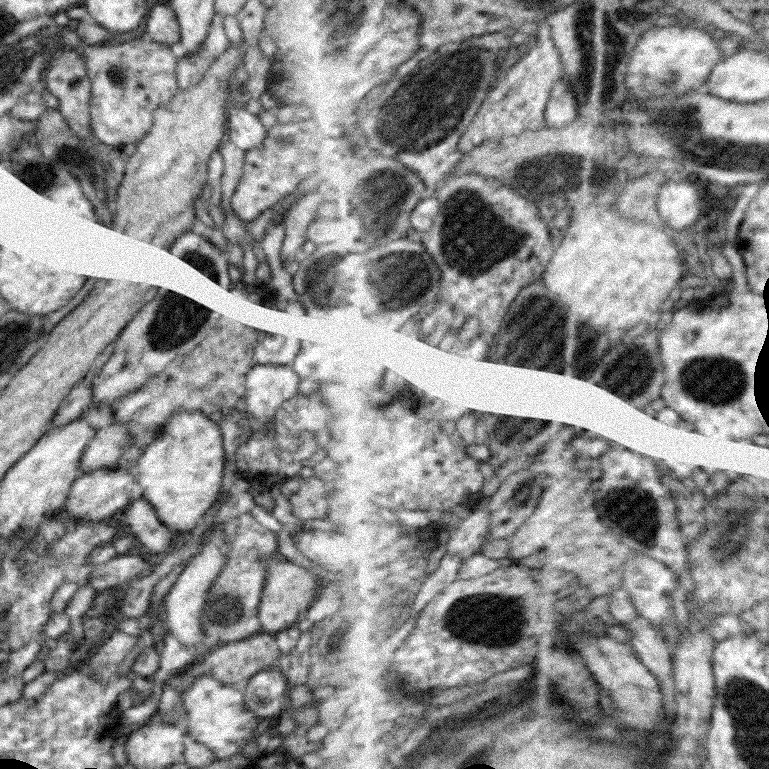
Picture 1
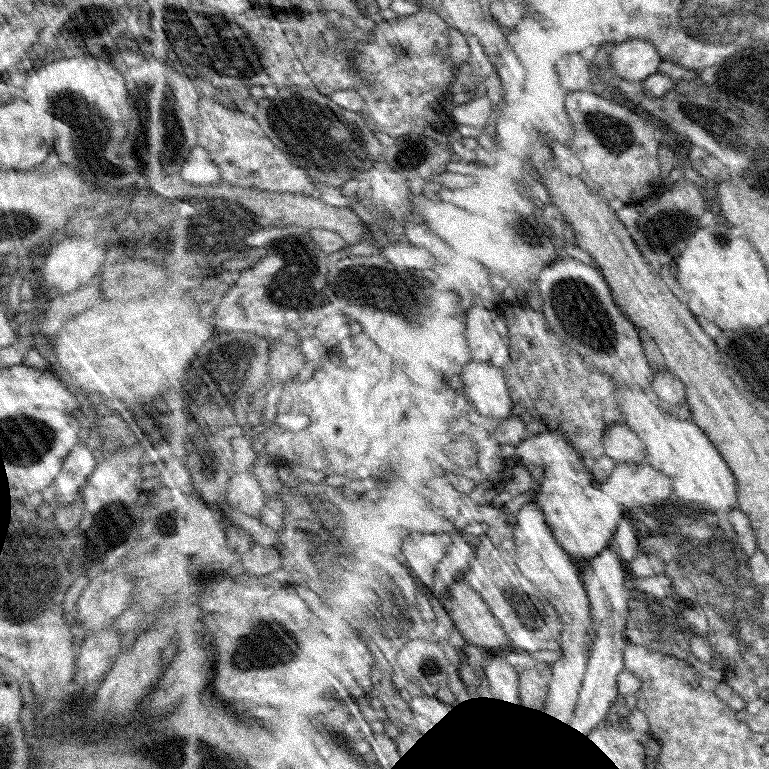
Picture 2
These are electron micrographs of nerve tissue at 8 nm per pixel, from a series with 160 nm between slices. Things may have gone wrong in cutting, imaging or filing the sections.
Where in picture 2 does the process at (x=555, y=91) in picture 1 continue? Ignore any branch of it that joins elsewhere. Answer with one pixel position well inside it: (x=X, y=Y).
(x=199, y=169)

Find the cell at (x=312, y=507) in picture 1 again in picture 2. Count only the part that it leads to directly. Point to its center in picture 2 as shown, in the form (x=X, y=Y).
(x=533, y=626)

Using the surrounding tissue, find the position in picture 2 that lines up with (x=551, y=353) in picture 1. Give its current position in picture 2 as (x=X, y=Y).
(x=197, y=393)

